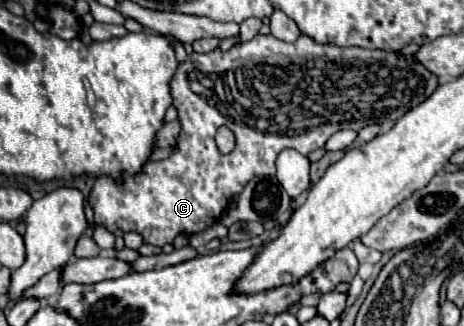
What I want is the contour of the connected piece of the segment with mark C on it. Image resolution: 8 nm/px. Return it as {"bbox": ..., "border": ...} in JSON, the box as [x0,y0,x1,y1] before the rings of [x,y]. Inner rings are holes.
{"bbox":[89,35,437,247],"border":[[[255,35],[251,41],[231,47],[227,53],[221,49],[193,53],[177,67],[169,83],[173,107],[177,109],[181,123],[175,151],[163,161],[147,161],[141,167],[141,173],[121,173],[119,179],[107,175],[97,177],[89,195],[89,203],[95,209],[95,223],[109,231],[135,231],[143,237],[143,243],[157,247],[173,243],[181,233],[199,233],[221,219],[229,201],[241,193],[249,179],[257,175],[273,175],[275,159],[283,149],[295,149],[307,155],[323,147],[325,141],[341,129],[361,131],[363,127],[383,123],[385,119],[397,121],[409,109],[423,103],[437,85],[437,77],[413,57],[381,49],[371,51],[361,47],[321,45],[305,35],[295,43],[279,41],[273,35]],[[223,125],[235,133],[237,141],[229,155],[221,155],[213,139]]]}

